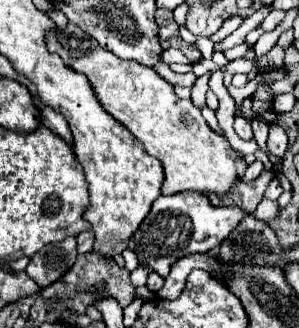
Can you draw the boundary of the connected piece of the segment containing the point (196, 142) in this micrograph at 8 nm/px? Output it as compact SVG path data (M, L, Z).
M73 23L51 29L45 45L49 47L49 53L57 53L69 69L83 73L101 101L101 107L125 125L133 137L143 143L149 155L161 161L165 171L165 181L161 187L163 195L175 195L181 191L221 195L229 191L229 187L237 181L237 175L245 173L247 163L237 159L237 151L229 145L229 141L211 131L201 111L191 101L179 99L173 85L157 75L155 69L139 65L137 61L119 59L111 51L99 47L93 37Z

